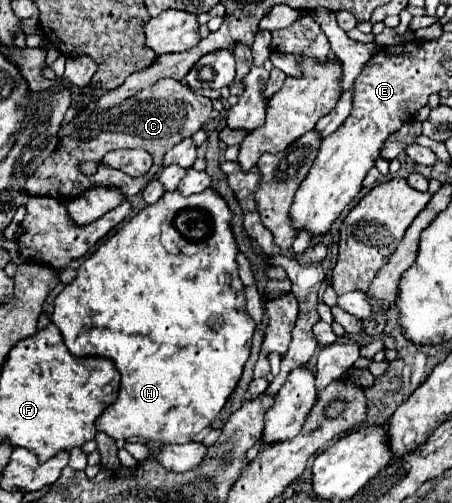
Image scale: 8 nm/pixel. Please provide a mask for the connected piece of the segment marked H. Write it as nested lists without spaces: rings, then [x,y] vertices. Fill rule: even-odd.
[[[206,189],[204,193],[196,193],[196,195],[188,195],[184,197],[180,191],[172,191],[172,193],[164,193],[164,197],[156,203],[156,205],[146,205],[144,209],[138,211],[136,217],[132,217],[128,223],[124,223],[112,237],[108,237],[98,251],[94,251],[78,269],[78,277],[66,285],[62,289],[62,293],[56,297],[54,301],[54,313],[52,313],[52,323],[60,327],[64,343],[68,347],[70,353],[74,353],[76,357],[86,357],[86,355],[98,355],[98,357],[106,357],[112,359],[116,369],[122,375],[122,383],[120,383],[120,393],[116,403],[112,403],[98,419],[96,419],[96,429],[110,435],[112,439],[142,439],[142,441],[154,441],[154,443],[162,443],[162,445],[170,445],[170,443],[188,443],[194,439],[196,433],[200,433],[204,427],[208,427],[220,413],[220,409],[224,407],[224,403],[228,401],[230,393],[234,391],[234,387],[240,381],[244,363],[250,355],[250,345],[252,345],[252,333],[256,329],[254,319],[246,313],[246,295],[244,295],[244,283],[238,277],[238,263],[236,263],[236,255],[238,255],[238,247],[236,247],[236,239],[232,235],[230,229],[230,219],[232,219],[232,211],[228,209],[226,201],[214,191],[214,189]],[[180,213],[190,213],[190,219],[186,221],[186,225],[204,225],[204,241],[214,241],[212,247],[208,249],[200,249],[194,251],[192,255],[186,253],[170,253],[164,245],[162,245],[162,223],[168,219],[168,215],[180,215]]]

